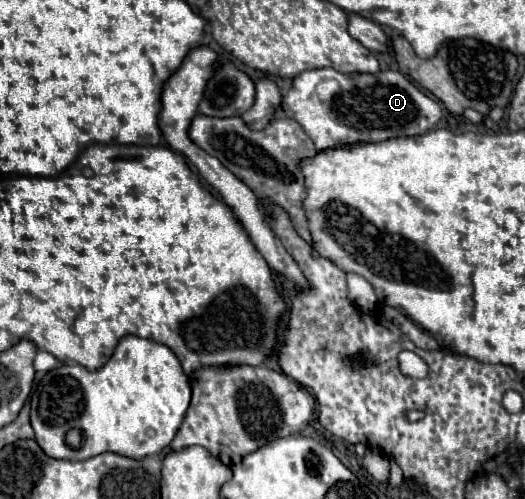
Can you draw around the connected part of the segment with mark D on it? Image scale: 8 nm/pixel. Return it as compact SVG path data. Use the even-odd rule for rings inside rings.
M317 68L301 72L291 90L281 102L285 116L297 120L309 134L317 150L325 150L337 144L355 142L381 142L395 136L415 136L429 132L443 118L441 106L413 86L401 72L381 70L377 74L341 74L333 68ZM323 78L335 78L341 86L331 104L321 102L315 96L315 84Z

